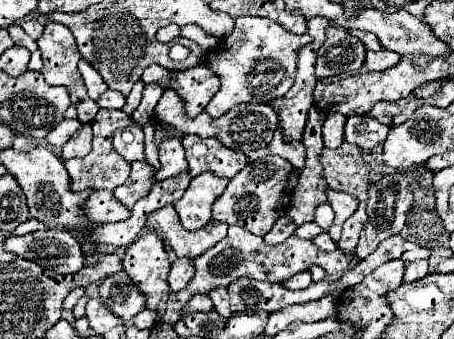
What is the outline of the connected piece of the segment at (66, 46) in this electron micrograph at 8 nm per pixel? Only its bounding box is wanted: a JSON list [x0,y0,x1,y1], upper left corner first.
[37,21,99,123]

